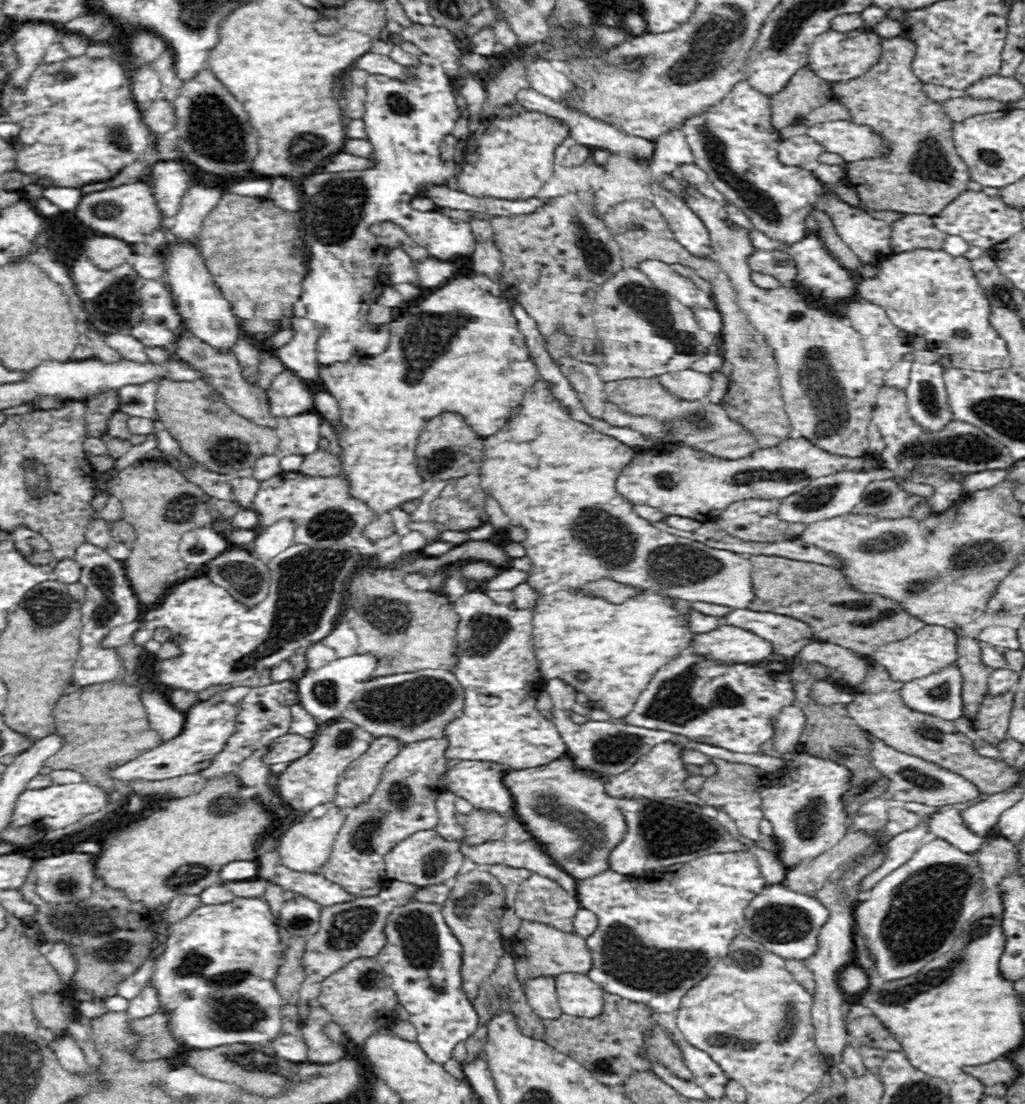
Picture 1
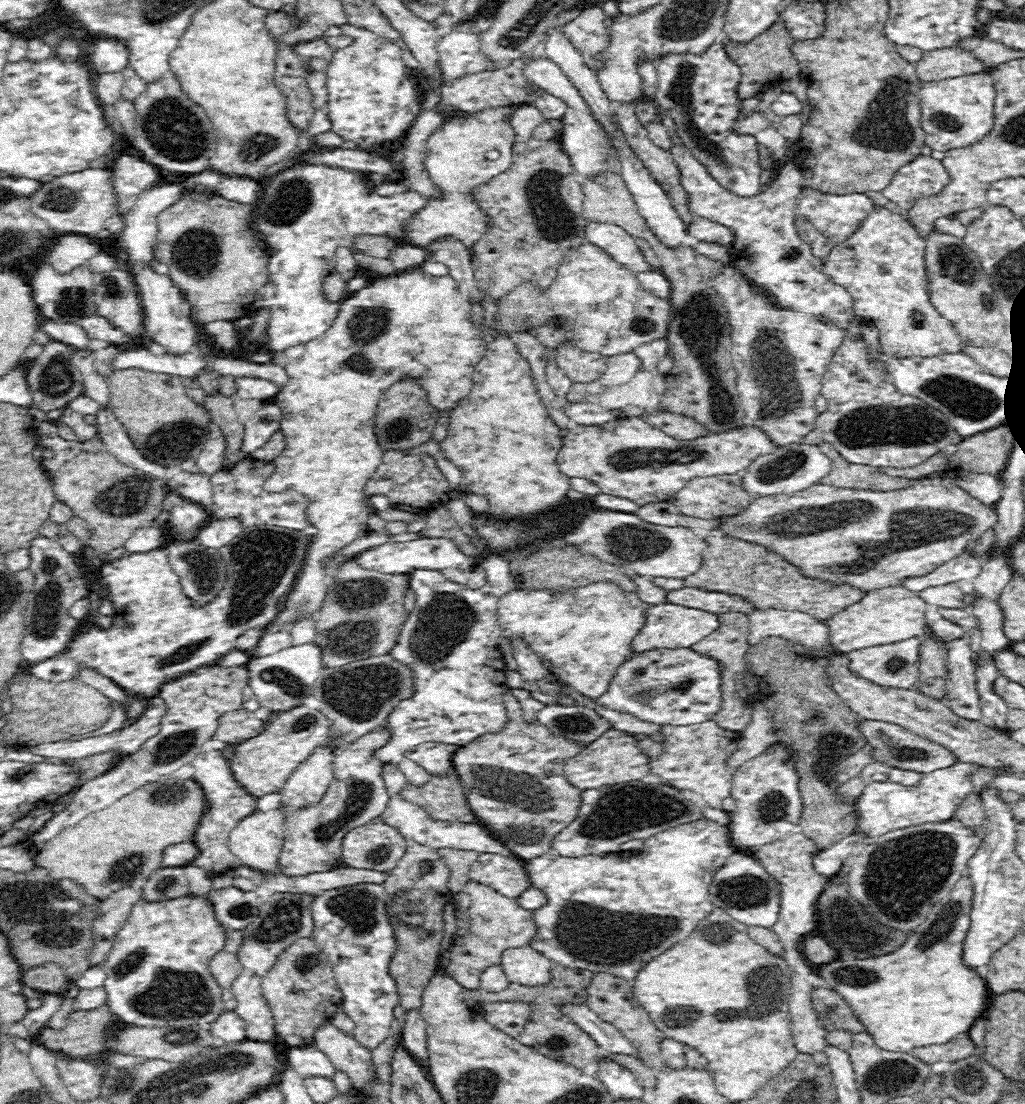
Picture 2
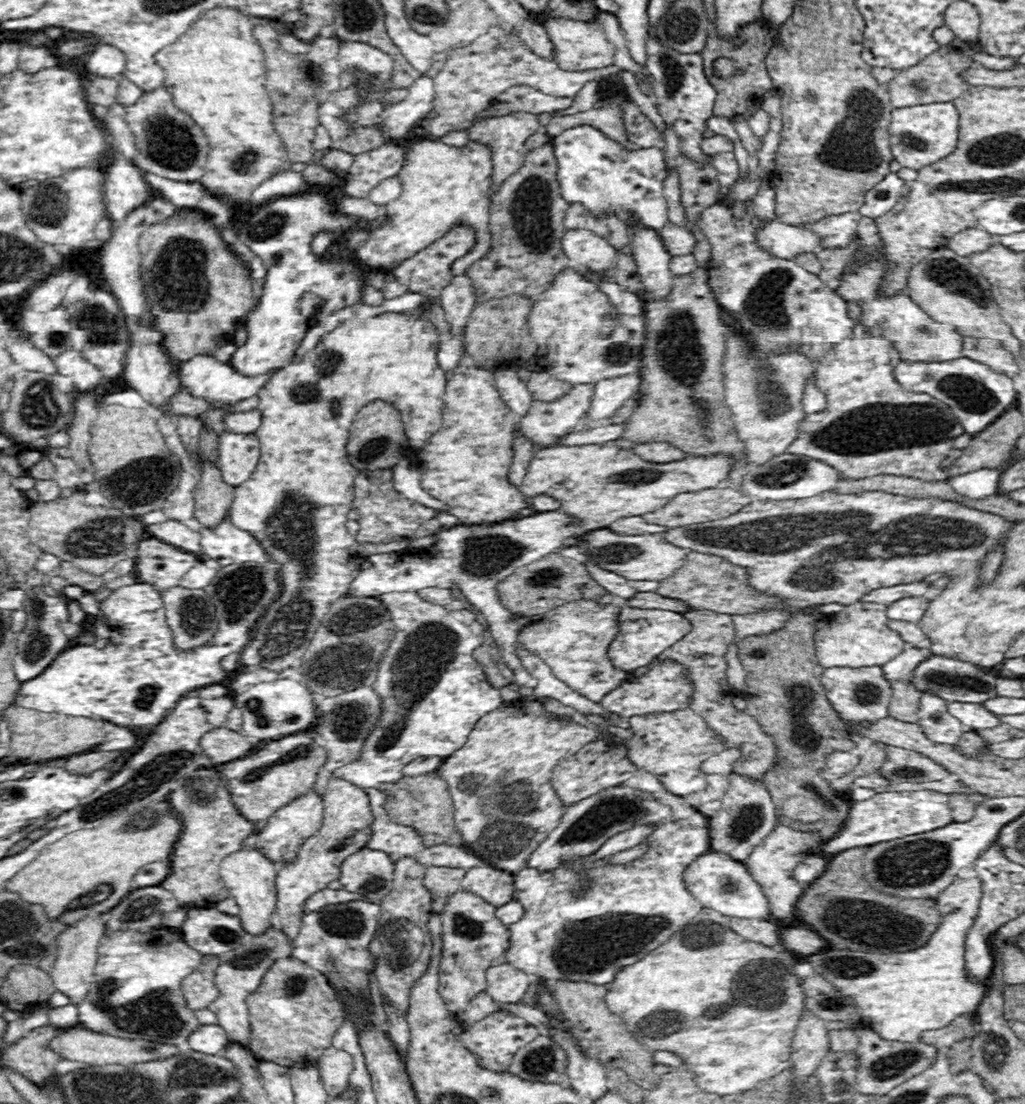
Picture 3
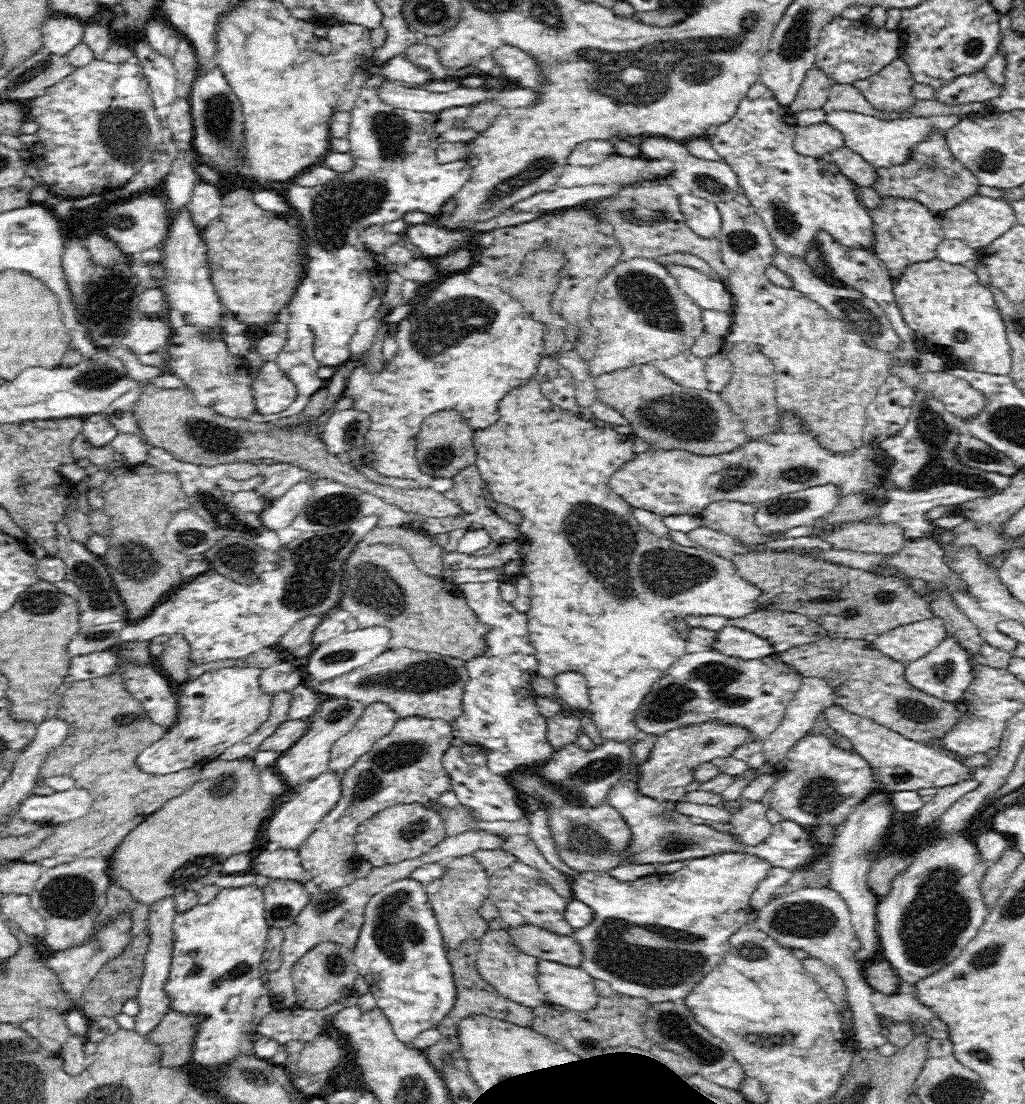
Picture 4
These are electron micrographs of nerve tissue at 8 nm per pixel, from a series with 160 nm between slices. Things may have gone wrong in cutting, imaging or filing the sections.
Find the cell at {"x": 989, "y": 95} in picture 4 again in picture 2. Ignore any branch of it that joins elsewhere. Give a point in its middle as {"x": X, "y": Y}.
{"x": 993, "y": 55}

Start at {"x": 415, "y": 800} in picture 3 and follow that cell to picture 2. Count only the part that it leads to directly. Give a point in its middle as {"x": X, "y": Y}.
{"x": 445, "y": 799}

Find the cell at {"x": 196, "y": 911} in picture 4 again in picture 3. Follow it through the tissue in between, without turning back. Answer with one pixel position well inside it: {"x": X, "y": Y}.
{"x": 136, "y": 993}

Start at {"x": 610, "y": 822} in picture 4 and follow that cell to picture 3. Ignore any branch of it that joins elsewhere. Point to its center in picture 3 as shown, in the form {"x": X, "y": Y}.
{"x": 509, "y": 762}

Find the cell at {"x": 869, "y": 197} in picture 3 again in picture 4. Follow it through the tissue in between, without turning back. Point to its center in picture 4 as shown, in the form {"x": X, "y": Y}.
{"x": 981, "y": 220}

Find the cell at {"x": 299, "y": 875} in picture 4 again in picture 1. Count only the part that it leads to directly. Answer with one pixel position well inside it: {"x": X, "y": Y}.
{"x": 317, "y": 889}

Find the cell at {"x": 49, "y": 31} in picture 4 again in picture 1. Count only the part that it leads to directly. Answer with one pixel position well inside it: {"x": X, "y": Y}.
{"x": 30, "y": 42}

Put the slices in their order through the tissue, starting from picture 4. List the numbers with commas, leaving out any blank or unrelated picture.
4, 1, 2, 3

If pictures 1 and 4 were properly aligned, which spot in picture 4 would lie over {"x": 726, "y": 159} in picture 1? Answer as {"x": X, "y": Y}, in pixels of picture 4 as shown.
{"x": 741, "y": 153}

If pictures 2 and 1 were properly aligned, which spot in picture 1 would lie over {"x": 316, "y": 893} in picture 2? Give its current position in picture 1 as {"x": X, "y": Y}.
{"x": 373, "y": 914}

